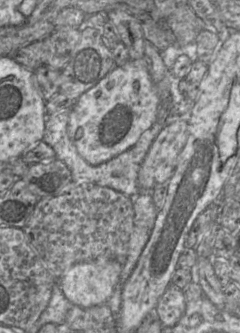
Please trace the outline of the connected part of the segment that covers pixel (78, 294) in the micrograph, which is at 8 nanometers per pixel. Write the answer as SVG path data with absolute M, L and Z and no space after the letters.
M112 257L76 263L57 280L57 284L72 305L83 308L101 305L111 297L122 266Z

